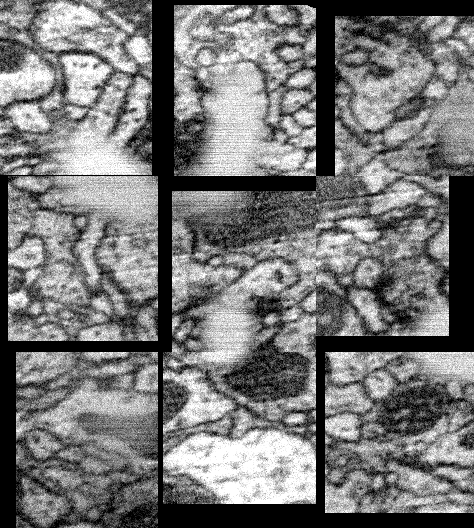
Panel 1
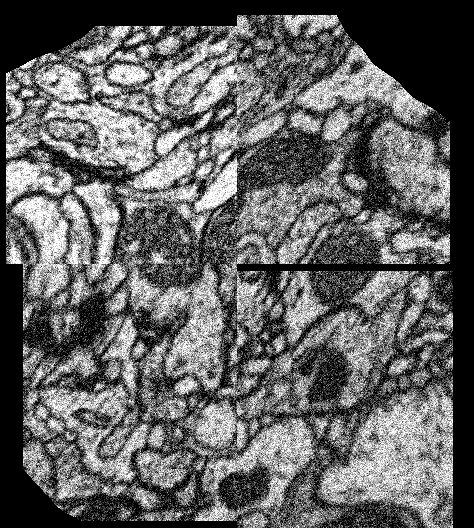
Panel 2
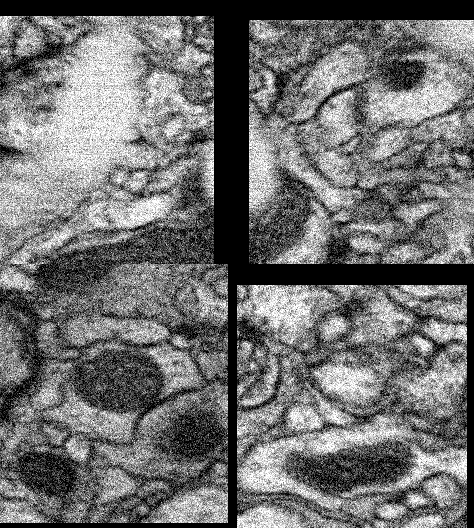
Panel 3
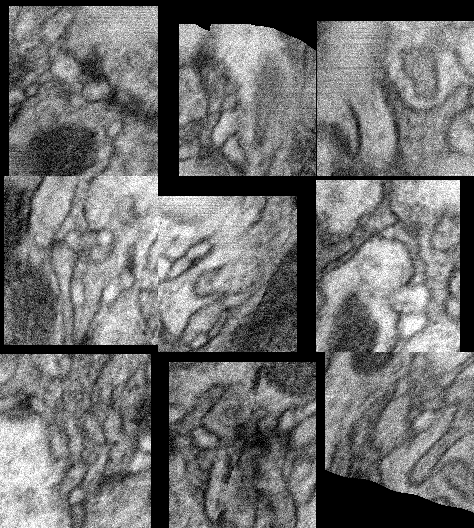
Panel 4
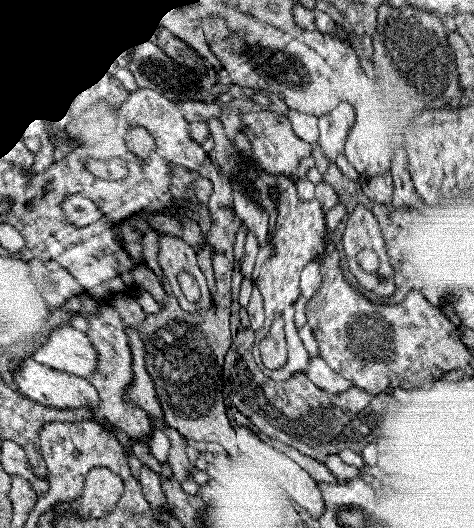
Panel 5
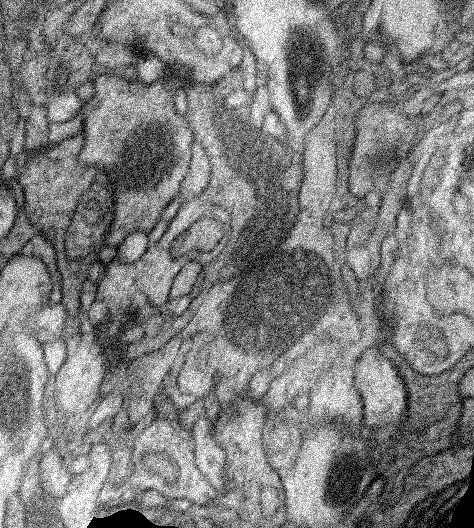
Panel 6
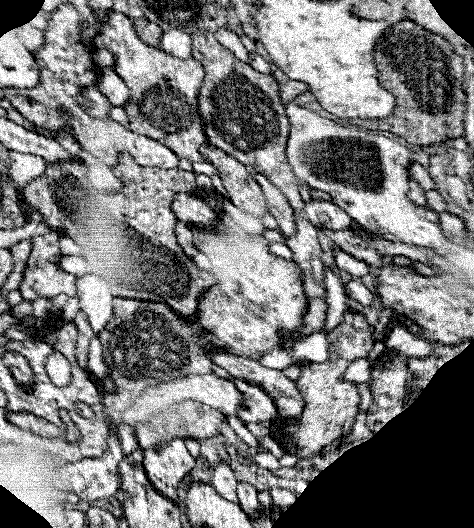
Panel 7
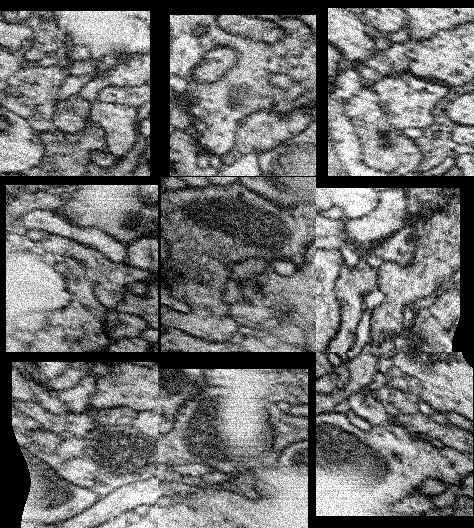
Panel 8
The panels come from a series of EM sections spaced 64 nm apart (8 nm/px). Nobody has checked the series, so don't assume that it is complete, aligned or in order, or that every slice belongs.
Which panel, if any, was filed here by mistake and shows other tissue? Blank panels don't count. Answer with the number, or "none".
none

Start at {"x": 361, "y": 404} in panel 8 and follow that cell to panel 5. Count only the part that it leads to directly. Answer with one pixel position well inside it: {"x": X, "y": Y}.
{"x": 333, "y": 128}

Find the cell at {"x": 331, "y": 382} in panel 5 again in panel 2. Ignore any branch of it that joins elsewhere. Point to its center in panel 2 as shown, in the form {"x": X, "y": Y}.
{"x": 296, "y": 244}

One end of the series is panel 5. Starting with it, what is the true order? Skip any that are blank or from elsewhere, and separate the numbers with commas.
5, 6, 4, 2, 3, 1, 7, 8

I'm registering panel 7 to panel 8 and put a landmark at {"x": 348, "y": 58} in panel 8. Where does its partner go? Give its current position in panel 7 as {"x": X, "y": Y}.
{"x": 114, "y": 463}

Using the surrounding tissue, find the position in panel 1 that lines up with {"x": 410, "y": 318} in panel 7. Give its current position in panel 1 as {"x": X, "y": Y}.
{"x": 17, "y": 325}

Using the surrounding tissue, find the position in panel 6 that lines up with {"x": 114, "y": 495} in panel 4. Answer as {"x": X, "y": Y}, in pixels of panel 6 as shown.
{"x": 41, "y": 167}

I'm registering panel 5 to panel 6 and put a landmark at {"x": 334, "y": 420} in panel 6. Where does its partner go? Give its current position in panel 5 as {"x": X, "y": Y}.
{"x": 39, "y": 333}

